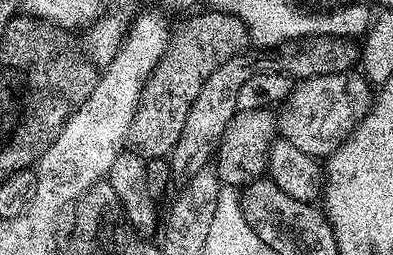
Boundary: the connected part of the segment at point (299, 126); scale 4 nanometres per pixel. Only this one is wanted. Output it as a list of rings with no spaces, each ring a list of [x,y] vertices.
[[[355,70],[327,73],[324,76],[308,75],[304,79],[294,85],[286,105],[287,113],[278,117],[277,128],[282,139],[293,142],[297,150],[305,150],[305,154],[316,158],[326,158],[332,156],[348,140],[359,121],[370,112],[373,88]]]

